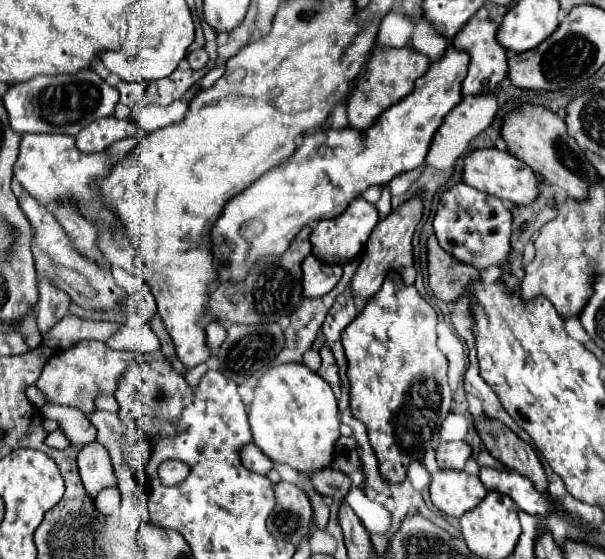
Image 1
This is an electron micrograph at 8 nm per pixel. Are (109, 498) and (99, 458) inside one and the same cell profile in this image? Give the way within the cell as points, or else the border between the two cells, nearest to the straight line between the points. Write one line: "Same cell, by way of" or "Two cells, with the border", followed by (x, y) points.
Two cells, with the border (93, 500), (95, 500), (97, 494), (100, 493), (101, 490), (107, 489), (109, 487), (118, 488)

